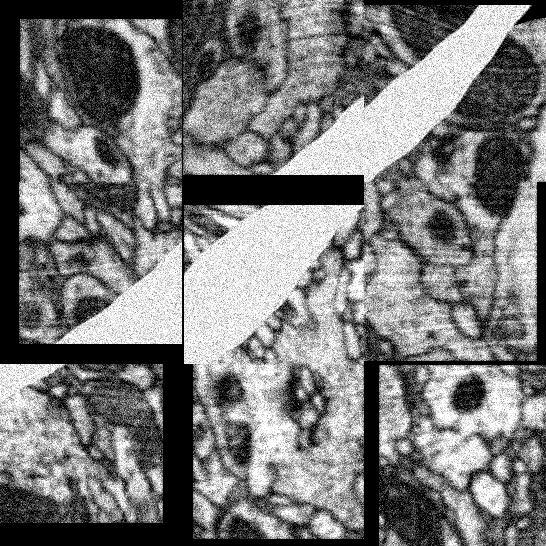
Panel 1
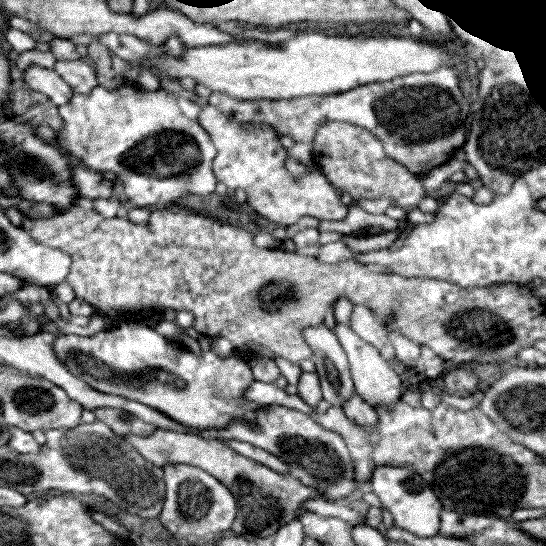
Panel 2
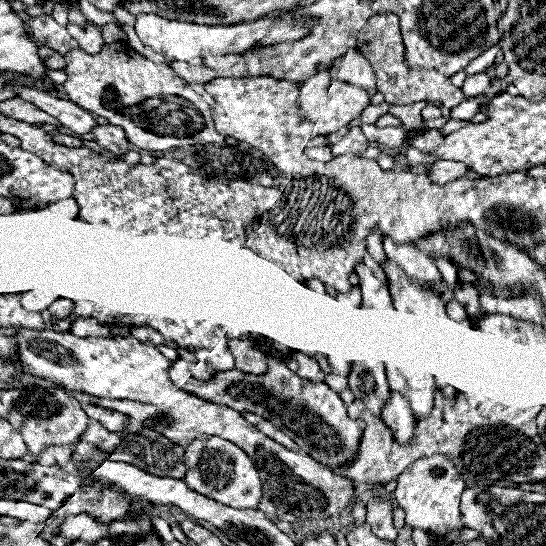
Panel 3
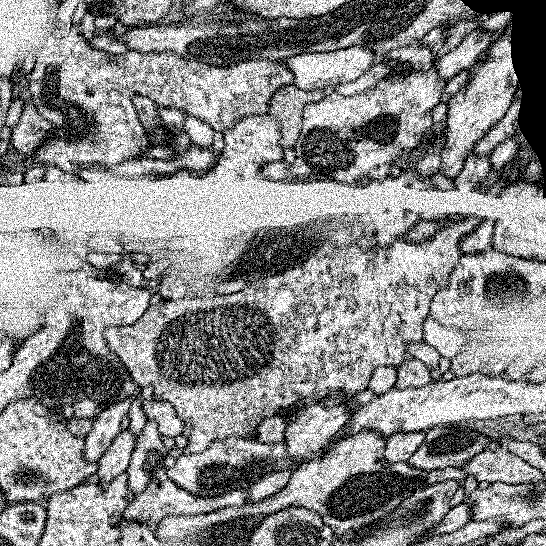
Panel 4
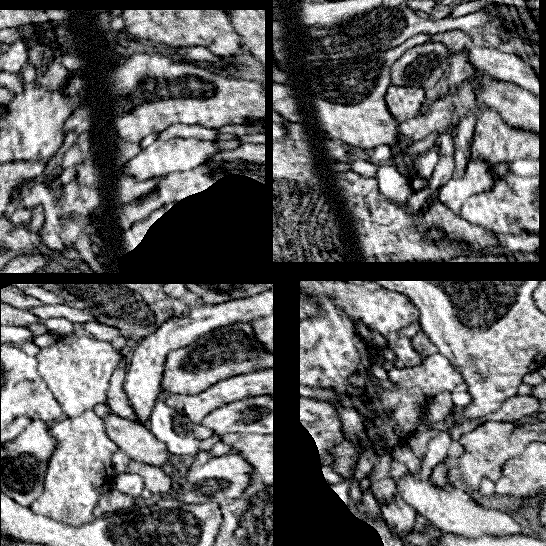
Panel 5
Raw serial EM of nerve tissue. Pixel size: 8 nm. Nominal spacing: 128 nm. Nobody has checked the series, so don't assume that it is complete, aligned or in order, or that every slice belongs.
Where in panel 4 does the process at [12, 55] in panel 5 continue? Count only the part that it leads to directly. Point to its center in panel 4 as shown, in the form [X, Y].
[171, 288]

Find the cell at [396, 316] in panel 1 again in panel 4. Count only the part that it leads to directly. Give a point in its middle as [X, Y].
[222, 241]

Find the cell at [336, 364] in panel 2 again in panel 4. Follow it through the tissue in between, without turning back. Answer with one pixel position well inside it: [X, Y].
[149, 450]

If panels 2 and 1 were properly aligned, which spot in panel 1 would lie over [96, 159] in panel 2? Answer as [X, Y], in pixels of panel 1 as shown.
[426, 465]

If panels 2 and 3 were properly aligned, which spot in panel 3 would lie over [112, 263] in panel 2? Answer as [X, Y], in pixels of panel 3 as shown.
[115, 197]

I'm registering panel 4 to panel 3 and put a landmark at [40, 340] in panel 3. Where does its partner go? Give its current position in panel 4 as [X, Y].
[450, 388]

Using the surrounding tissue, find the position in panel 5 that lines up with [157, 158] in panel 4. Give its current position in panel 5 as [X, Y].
[11, 145]

